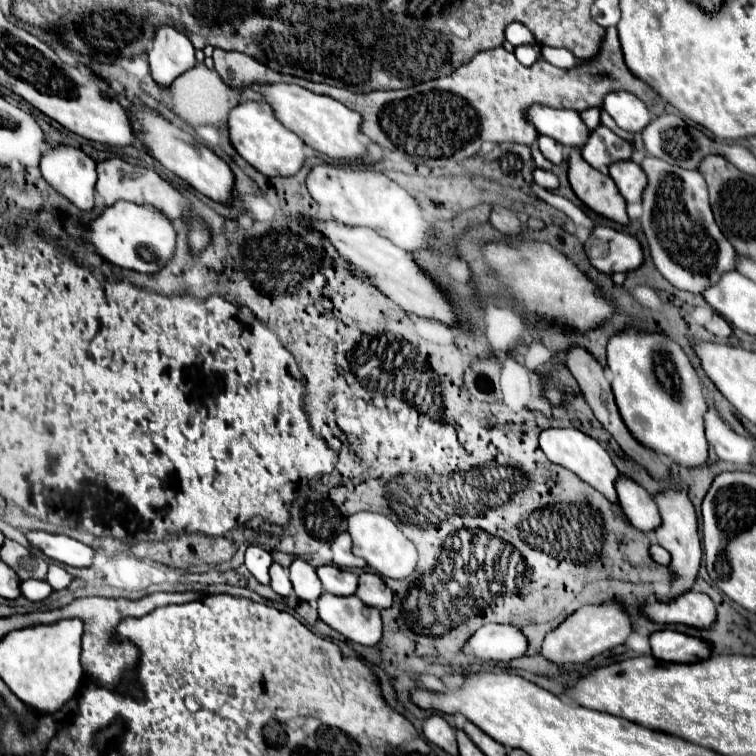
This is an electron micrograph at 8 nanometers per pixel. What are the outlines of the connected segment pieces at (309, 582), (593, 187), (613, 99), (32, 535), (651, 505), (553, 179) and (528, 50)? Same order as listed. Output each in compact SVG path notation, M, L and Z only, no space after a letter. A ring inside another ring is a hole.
M295 558L293 564L289 566L289 574L291 574L293 590L301 600L311 602L323 594L323 586L315 574L315 568L311 564L307 564L305 560Z
M573 150L569 154L569 182L577 198L587 208L617 224L623 224L623 226L629 224L625 200L621 198L615 184L611 182L611 176L601 174L599 170L593 170L593 166L589 166L581 158L579 150Z
M609 92L603 102L603 110L627 132L641 132L651 122L649 108L629 92Z
M31 530L25 536L33 548L39 548L45 556L49 556L57 562L69 564L69 566L89 566L93 554L95 554L93 548L89 548L69 536L49 534L49 532L41 532L41 530Z
M619 474L615 480L615 490L619 494L619 504L633 526L643 532L651 532L659 526L659 510L653 496L631 476Z
M535 170L533 178L545 190L557 190L559 188L559 178L551 170Z
M521 44L515 48L515 56L523 66L533 66L537 60L543 58L539 44Z

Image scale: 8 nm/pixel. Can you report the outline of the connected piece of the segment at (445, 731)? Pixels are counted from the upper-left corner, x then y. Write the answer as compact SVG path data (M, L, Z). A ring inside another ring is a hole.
M433 712L431 716L423 720L423 734L429 742L441 746L449 754L457 754L455 730L449 726L449 722L439 712Z

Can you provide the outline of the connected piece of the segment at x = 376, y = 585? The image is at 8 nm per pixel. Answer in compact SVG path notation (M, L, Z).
M363 572L359 576L359 586L355 592L365 604L373 606L373 608L389 608L391 606L391 590L387 588L387 584L383 582L383 578L379 574L373 572Z

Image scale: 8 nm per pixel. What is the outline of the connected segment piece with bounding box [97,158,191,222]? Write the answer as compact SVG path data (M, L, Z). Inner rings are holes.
M109 158L97 164L97 192L99 196L105 200L107 206L113 206L117 200L129 200L135 204L151 204L161 208L169 218L173 218L173 222L179 222L181 218L191 218L189 214L189 200L183 198L175 188L171 188L163 178L159 178L157 172L141 168L141 166L133 166L127 164L119 158Z

